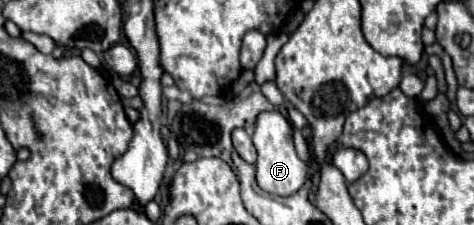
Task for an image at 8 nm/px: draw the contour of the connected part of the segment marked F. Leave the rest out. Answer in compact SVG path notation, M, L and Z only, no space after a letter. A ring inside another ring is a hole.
M266 111L258 115L256 121L256 131L254 131L254 147L258 151L258 163L256 163L256 183L260 189L272 193L272 195L280 195L280 197L288 197L294 195L296 191L300 191L306 183L306 175L308 175L308 167L306 163L298 157L296 149L294 149L294 139L292 139L292 125L288 123L288 119L278 113L278 111Z

